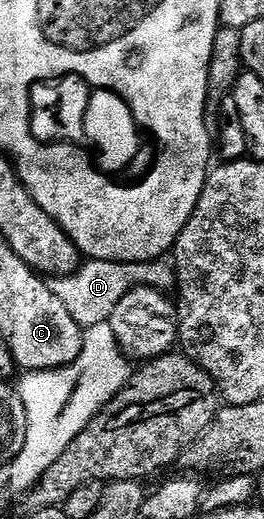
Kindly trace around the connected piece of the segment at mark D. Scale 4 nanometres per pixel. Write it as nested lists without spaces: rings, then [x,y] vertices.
[[[168,258],[148,263],[112,263],[106,259],[94,259],[82,264],[74,275],[64,276],[59,287],[65,297],[65,304],[71,309],[82,327],[88,329],[100,323],[110,322],[118,314],[121,302],[137,287],[169,289],[179,279],[178,272],[168,263]]]

